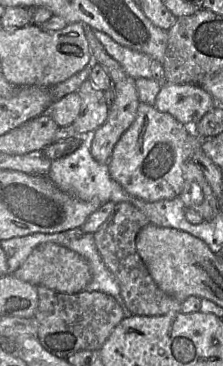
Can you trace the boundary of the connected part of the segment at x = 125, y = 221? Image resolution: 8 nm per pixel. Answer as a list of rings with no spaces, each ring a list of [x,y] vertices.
[[[128,202],[118,203],[110,216],[93,233],[96,248],[105,266],[115,277],[124,303],[132,315],[160,316],[180,312],[182,303],[156,285],[137,252],[137,234],[148,224],[150,220],[141,210]]]

